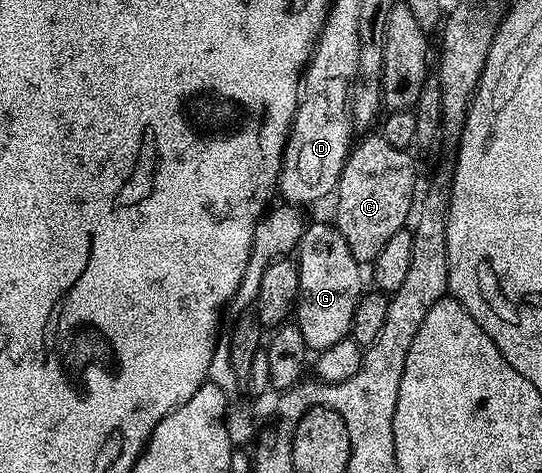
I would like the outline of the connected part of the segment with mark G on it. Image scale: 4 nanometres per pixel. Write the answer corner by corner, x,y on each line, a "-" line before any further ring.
327,222
327,224
313,224
308,223
304,230
304,236
299,242
297,249
297,267
299,269
299,299
295,301
295,311
293,313
293,323
295,323
301,330
301,338
305,338
308,349
312,353
318,354
325,351
327,347
331,347
341,342
343,339
350,337
351,327
353,326
353,310
357,310
357,302
363,297
365,291
365,285
363,285
363,276
365,280
365,272
361,269
360,261
353,258
353,250
349,250
349,242
345,242
345,238
339,233
338,228
335,227
334,223

